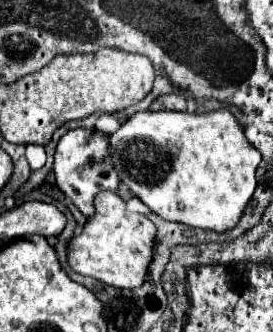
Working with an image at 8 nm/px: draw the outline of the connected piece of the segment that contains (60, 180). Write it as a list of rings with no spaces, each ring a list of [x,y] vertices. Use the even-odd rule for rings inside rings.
[[[77,128],[69,130],[65,136],[61,136],[55,152],[55,178],[59,190],[73,200],[73,204],[87,216],[91,218],[95,214],[93,198],[99,192],[111,190],[117,192],[121,186],[121,180],[117,176],[117,170],[113,168],[111,162],[111,152],[109,152],[109,142],[107,134],[97,132],[97,130],[87,130],[87,128]]]

